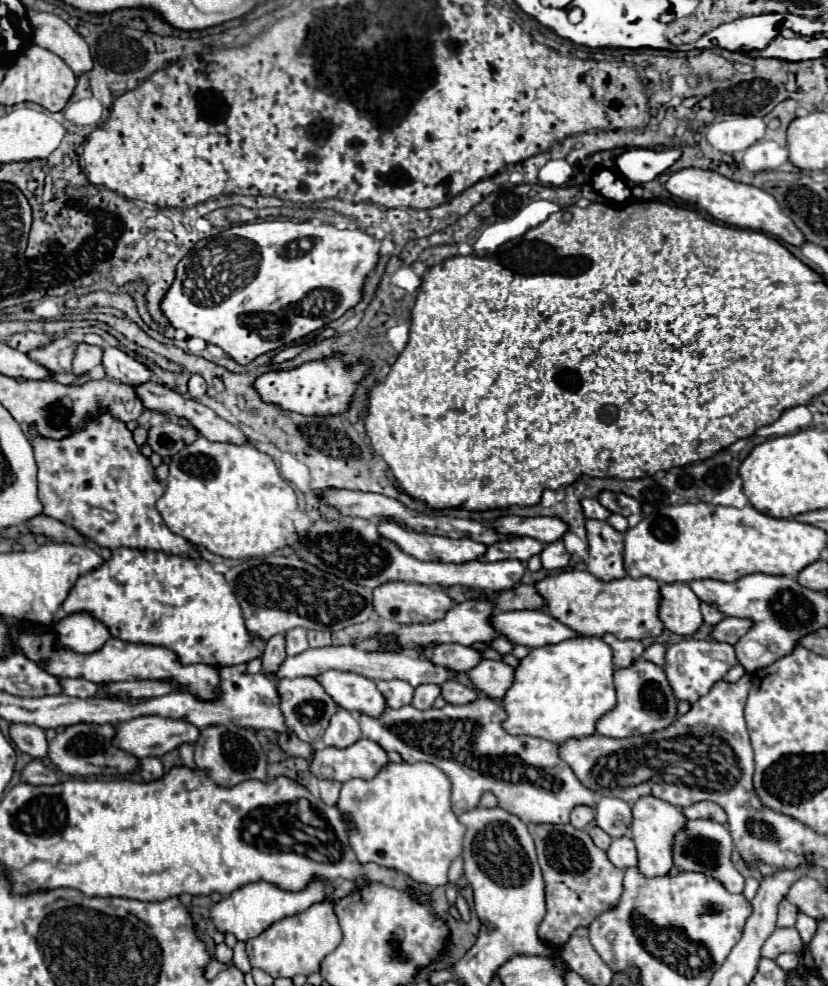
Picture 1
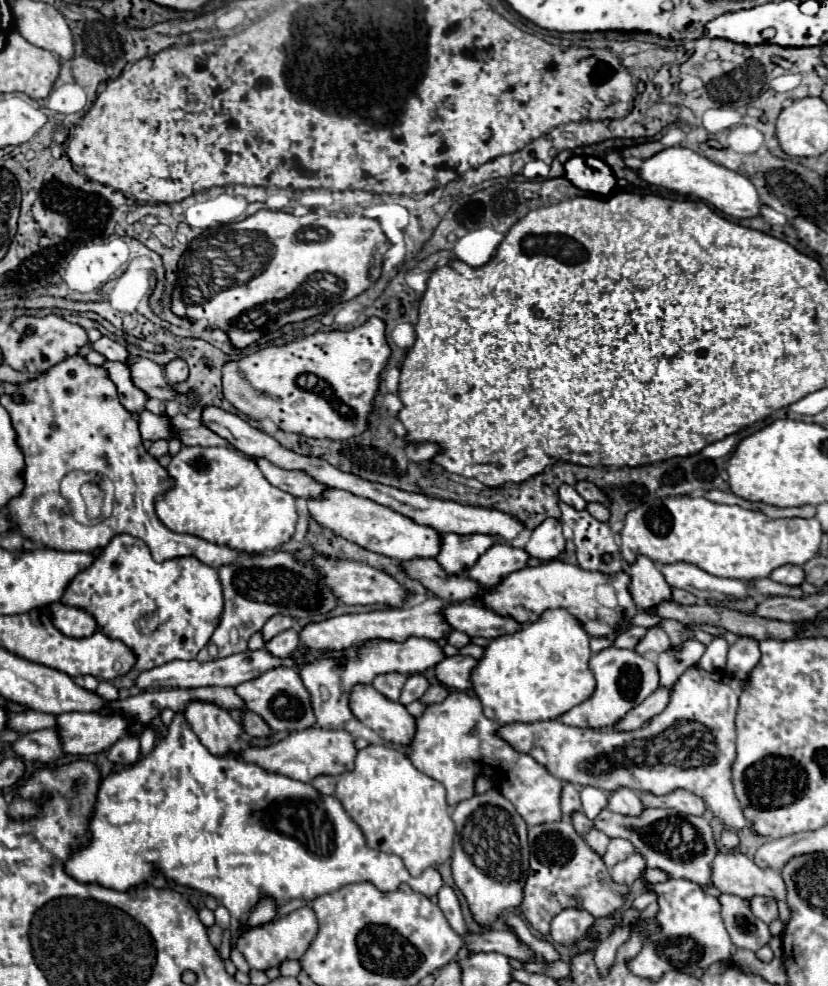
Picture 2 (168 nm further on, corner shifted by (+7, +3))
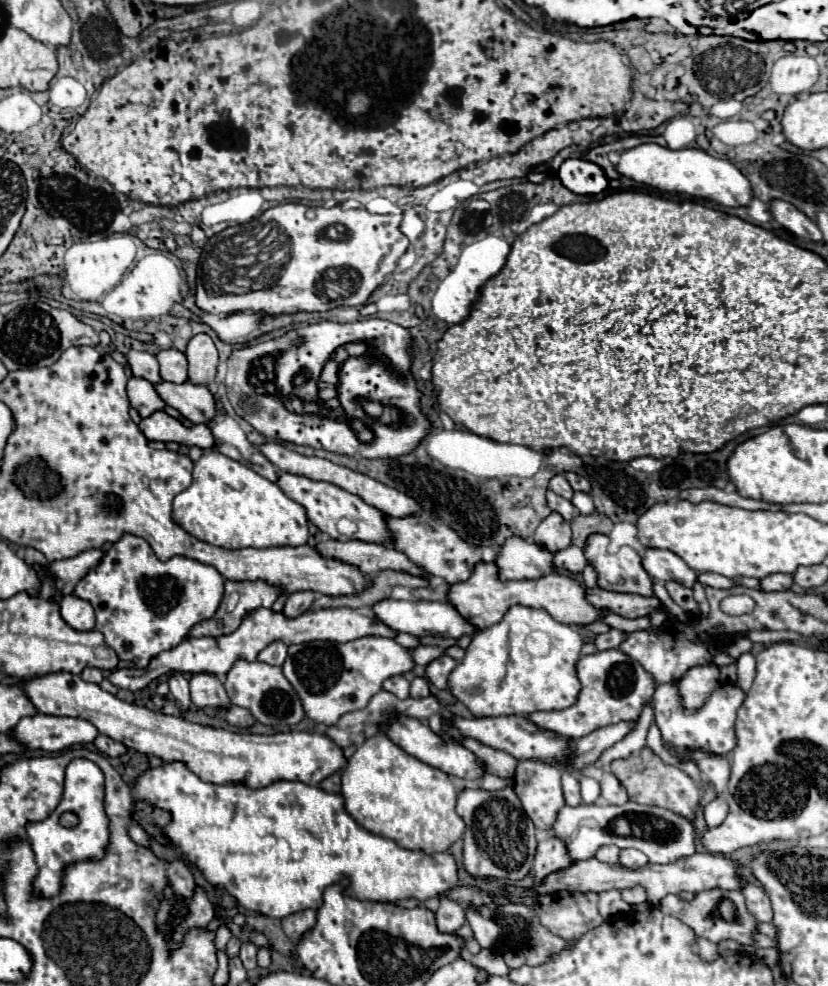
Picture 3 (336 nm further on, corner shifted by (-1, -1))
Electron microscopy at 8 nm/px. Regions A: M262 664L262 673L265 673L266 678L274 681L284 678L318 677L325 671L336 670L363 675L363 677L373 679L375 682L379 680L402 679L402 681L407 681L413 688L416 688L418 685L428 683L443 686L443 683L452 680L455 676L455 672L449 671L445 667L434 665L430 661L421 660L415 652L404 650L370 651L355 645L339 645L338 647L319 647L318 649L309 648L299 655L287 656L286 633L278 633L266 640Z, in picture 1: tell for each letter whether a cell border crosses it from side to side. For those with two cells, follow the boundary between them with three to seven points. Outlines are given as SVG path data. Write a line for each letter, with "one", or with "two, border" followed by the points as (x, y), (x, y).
A: two, border (287, 657), (277, 666), (276, 670), (265, 673)

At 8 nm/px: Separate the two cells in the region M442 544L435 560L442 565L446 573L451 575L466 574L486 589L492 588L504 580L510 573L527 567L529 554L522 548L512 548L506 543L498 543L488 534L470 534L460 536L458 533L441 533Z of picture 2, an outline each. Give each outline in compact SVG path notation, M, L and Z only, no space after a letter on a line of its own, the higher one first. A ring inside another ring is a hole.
M441 533L441 538L441 549L435 560L451 575L463 574L463 570L474 565L489 548L499 544L488 534L460 536L458 533Z
M506 543L494 544L485 554L463 573L471 580L476 580L486 589L492 588L504 580L510 573L527 567L529 554L522 548L512 548Z

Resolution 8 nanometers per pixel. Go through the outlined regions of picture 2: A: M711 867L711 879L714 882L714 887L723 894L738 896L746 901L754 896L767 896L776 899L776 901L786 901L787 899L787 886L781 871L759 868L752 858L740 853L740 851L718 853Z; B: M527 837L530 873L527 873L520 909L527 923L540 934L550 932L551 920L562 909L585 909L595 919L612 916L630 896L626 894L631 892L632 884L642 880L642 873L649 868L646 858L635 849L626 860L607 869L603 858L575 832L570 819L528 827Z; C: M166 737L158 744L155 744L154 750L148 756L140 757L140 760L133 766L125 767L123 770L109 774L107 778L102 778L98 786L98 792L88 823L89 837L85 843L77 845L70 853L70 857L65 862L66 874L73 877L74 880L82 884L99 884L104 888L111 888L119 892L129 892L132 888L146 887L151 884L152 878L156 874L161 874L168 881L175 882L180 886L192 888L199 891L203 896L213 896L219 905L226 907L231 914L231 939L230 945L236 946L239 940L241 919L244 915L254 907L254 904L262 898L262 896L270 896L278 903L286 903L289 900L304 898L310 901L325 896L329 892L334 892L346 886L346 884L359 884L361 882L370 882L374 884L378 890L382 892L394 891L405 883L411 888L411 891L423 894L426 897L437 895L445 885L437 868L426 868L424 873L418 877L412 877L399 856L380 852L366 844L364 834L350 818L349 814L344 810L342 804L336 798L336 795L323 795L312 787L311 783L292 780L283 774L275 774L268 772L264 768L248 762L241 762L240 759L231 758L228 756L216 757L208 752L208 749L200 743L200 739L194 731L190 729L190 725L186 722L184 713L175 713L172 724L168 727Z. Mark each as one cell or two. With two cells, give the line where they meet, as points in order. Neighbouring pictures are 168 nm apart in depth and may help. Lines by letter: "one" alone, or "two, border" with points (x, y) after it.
A: one
B: two, border (609, 869), (609, 874), (615, 882), (622, 883), (630, 889)
C: one

